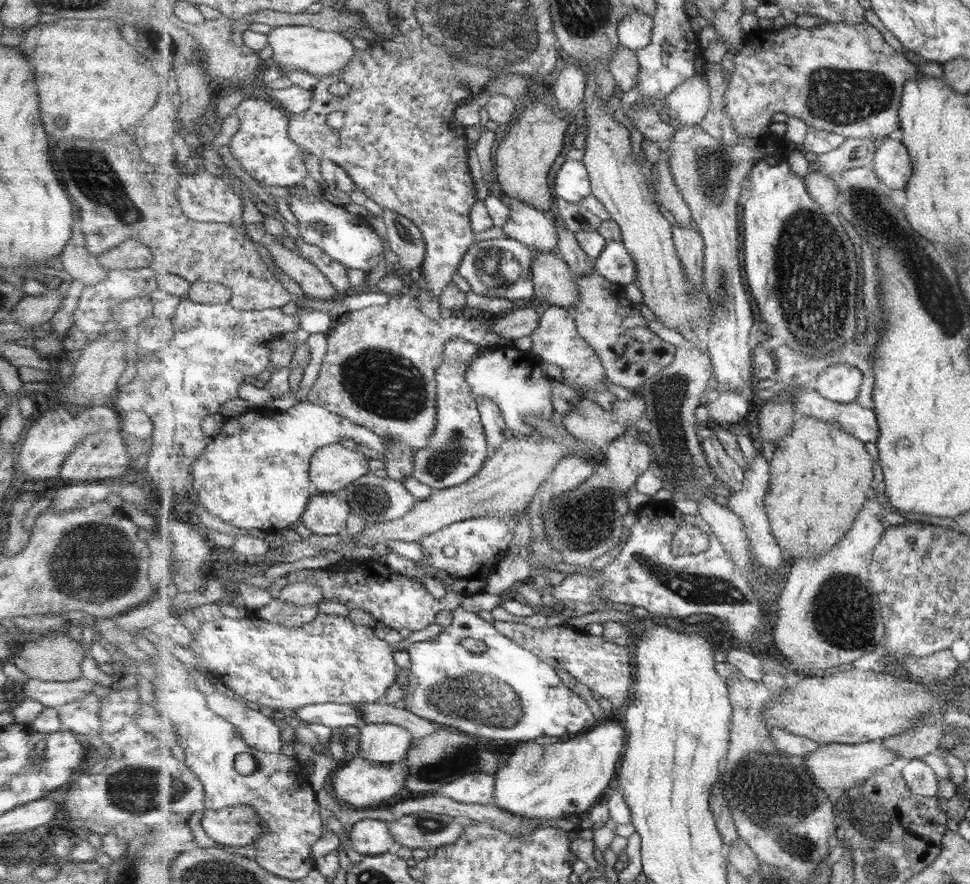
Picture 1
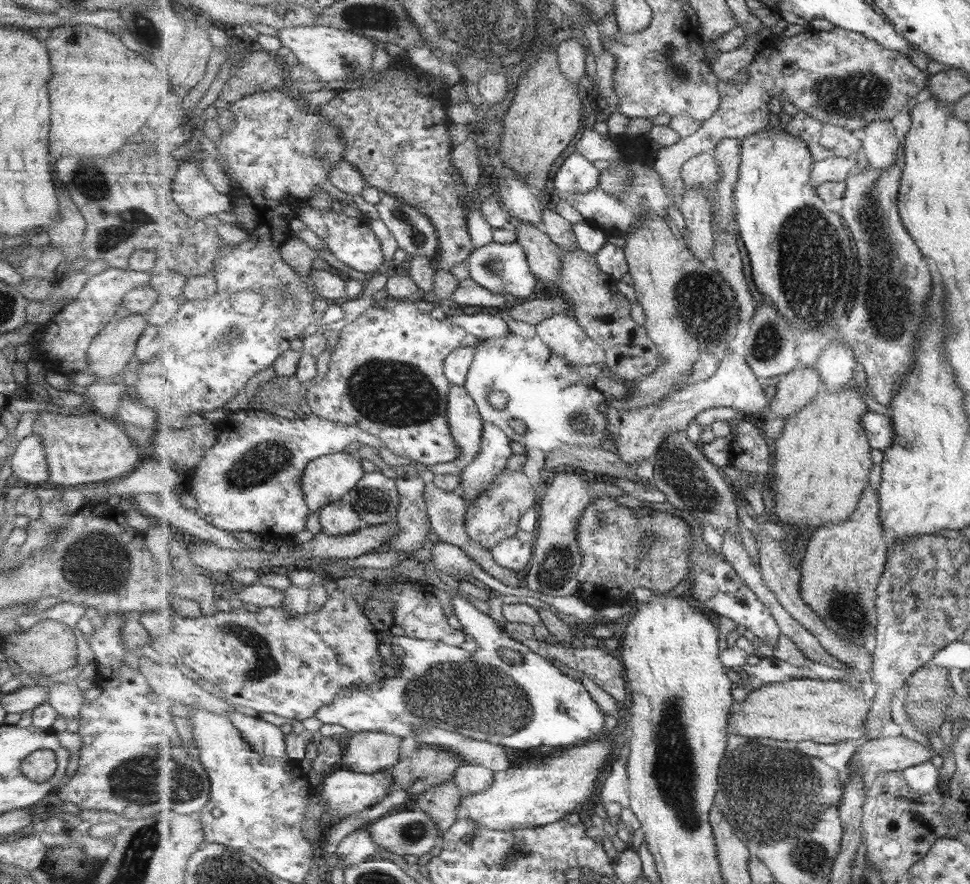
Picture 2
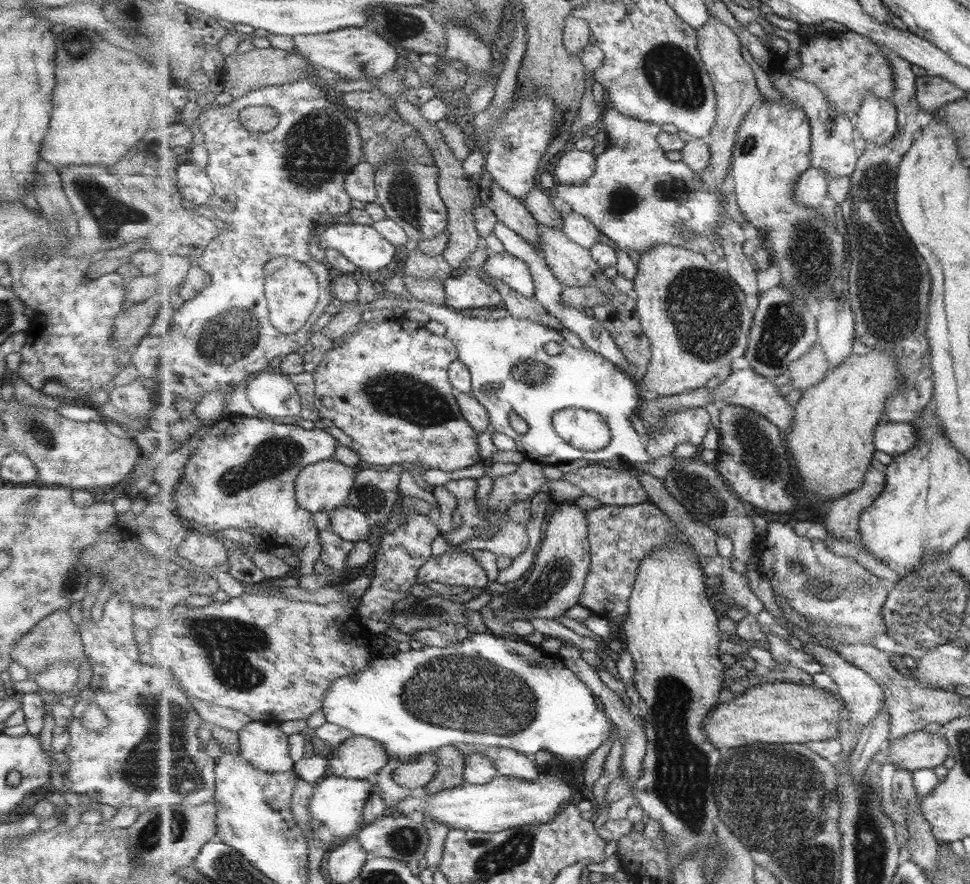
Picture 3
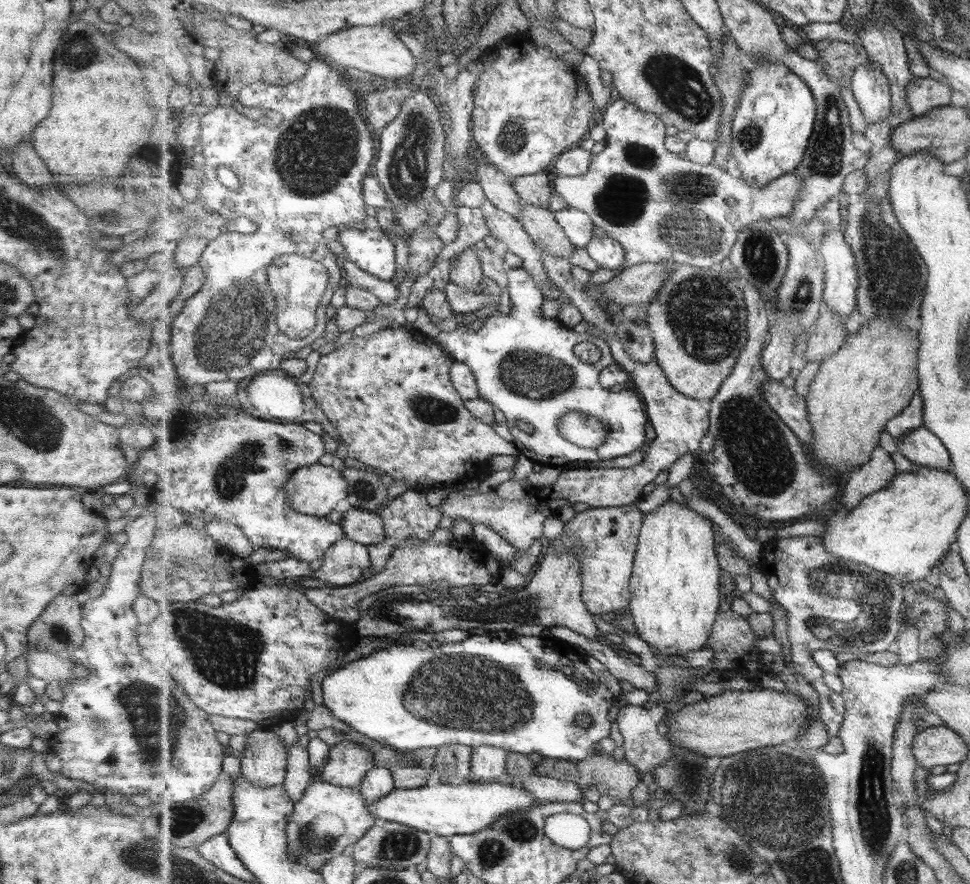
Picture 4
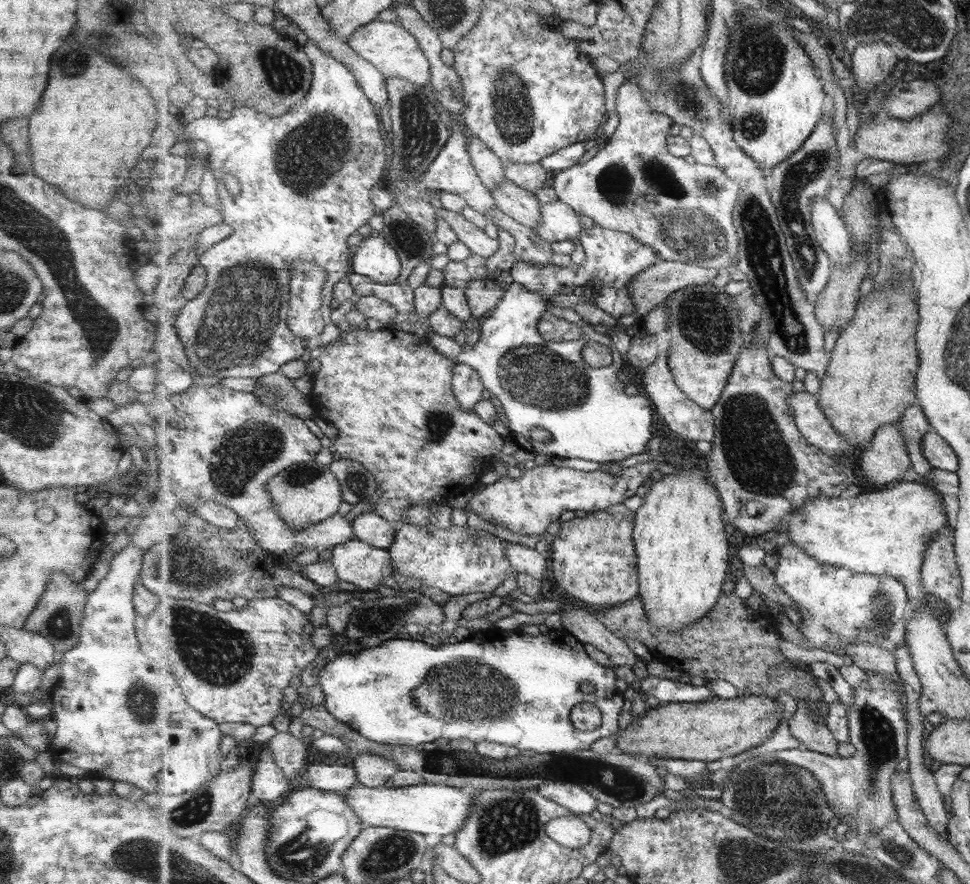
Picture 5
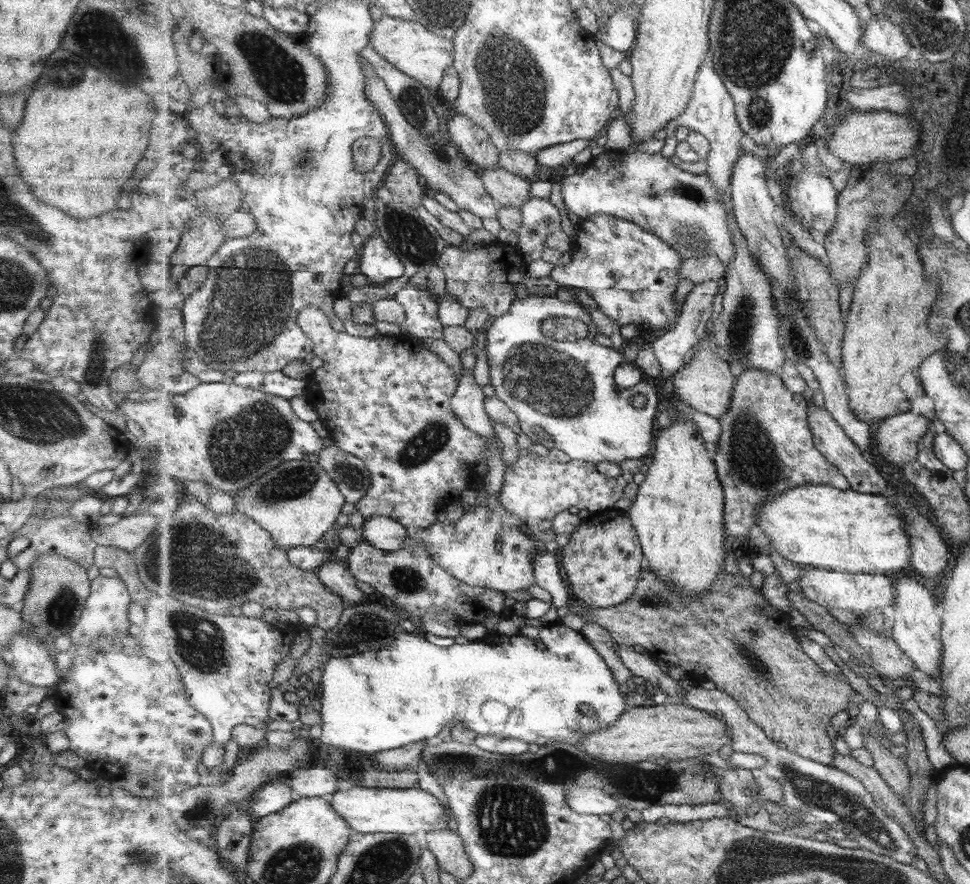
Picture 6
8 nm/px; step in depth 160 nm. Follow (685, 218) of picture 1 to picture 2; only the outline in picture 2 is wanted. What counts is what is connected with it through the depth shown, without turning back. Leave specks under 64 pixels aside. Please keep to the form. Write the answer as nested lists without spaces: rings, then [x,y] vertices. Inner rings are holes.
[[[837,26],[830,32],[819,32],[819,30],[810,27],[808,31],[791,36],[791,38],[783,38],[783,40],[771,38],[765,42],[762,49],[756,54],[754,61],[748,66],[748,81],[733,81],[733,84],[720,81],[718,88],[720,89],[721,104],[717,114],[713,118],[707,119],[693,136],[682,137],[676,145],[663,147],[656,152],[654,166],[661,178],[664,179],[668,194],[672,194],[674,200],[679,204],[689,189],[679,175],[685,162],[694,156],[715,150],[724,138],[743,140],[752,134],[763,132],[771,124],[772,114],[769,112],[769,102],[774,96],[781,102],[784,98],[790,100],[799,111],[807,112],[815,120],[861,133],[863,128],[871,122],[892,119],[897,114],[901,114],[909,106],[909,102],[921,90],[927,88],[927,81],[930,80],[930,77],[929,73],[917,68],[913,62],[910,63],[905,53],[891,50],[873,38],[867,38],[863,34],[844,30]]]

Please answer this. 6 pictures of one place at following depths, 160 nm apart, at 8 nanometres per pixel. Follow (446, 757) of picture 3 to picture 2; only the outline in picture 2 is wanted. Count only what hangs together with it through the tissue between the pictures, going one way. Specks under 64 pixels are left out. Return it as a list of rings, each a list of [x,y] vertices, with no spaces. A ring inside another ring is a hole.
[[[452,780],[415,796],[414,804],[416,808],[427,811],[445,834],[446,830],[455,824],[457,808],[462,804],[464,797],[461,787]]]

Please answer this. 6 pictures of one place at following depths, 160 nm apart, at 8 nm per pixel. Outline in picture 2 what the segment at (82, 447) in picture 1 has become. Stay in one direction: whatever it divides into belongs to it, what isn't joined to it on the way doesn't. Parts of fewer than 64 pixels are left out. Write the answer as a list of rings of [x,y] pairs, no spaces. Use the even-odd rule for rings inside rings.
[[[41,412],[32,426],[41,439],[41,450],[47,464],[47,482],[53,486],[79,486],[85,482],[107,482],[131,473],[141,460],[137,448],[116,421],[108,421],[97,413],[83,412],[65,416]]]

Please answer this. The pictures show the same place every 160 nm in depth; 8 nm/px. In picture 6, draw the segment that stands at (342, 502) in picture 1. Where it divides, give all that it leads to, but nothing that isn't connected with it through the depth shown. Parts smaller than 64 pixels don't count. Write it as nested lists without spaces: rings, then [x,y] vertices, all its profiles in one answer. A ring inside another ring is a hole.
[[[373,516],[362,525],[364,540],[381,550],[396,551],[407,546],[412,529],[388,517]]]

